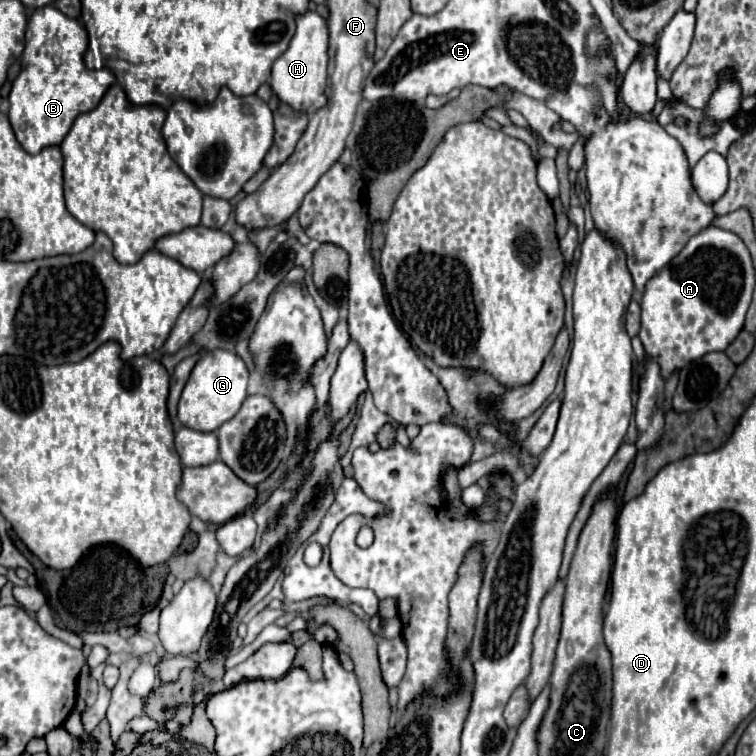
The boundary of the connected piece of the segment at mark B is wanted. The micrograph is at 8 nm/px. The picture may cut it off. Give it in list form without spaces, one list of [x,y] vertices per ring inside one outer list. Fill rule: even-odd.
[[[54,5],[40,7],[32,13],[26,29],[26,49],[20,61],[22,69],[8,95],[8,117],[14,135],[28,153],[38,153],[50,145],[60,145],[74,119],[80,113],[92,111],[108,87],[116,81],[112,71],[90,71],[84,65],[86,47],[88,33],[80,21],[70,19]]]

